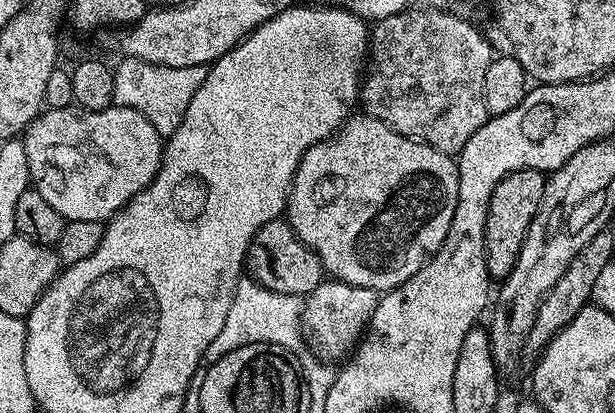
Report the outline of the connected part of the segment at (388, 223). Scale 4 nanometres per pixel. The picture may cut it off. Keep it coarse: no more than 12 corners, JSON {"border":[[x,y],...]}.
{"border":[[352,114],[305,150],[285,219],[382,294],[435,255],[452,157]]}

